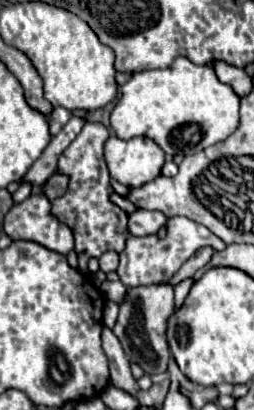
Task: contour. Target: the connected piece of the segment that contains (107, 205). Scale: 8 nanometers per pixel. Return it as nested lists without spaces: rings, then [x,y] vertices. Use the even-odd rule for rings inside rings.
[[[87,122],[77,138],[65,148],[59,156],[57,172],[69,176],[67,192],[61,198],[53,200],[53,214],[71,228],[75,236],[75,254],[79,258],[79,272],[89,274],[87,262],[89,258],[99,258],[103,252],[113,250],[121,252],[129,238],[127,232],[127,212],[123,212],[117,204],[109,200],[113,194],[109,170],[103,158],[103,144],[109,138],[109,130],[103,124]]]

